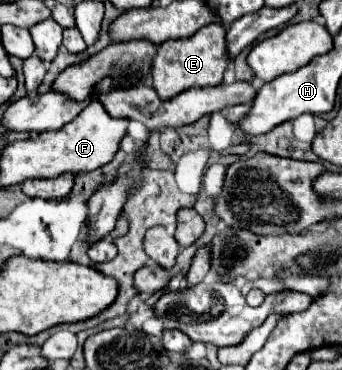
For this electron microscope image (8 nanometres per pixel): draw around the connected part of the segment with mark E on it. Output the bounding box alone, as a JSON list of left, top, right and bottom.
[152,23,228,99]

